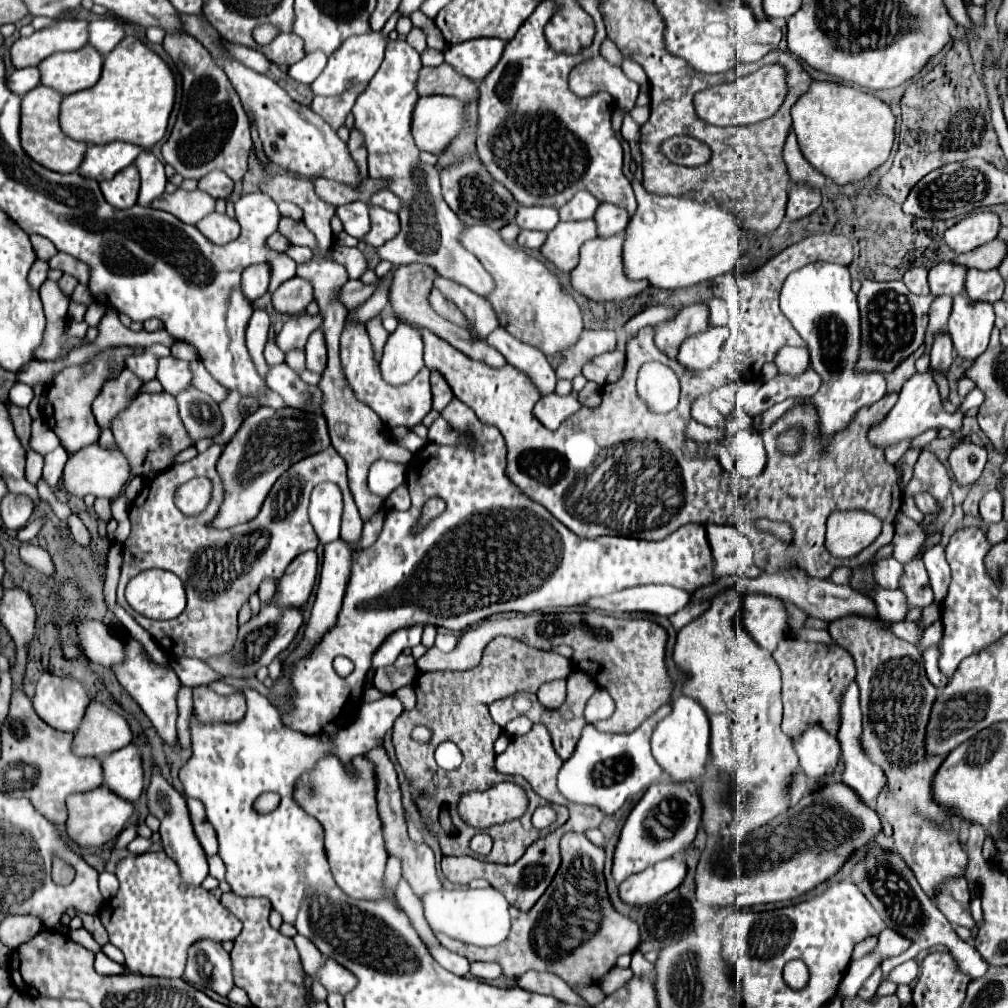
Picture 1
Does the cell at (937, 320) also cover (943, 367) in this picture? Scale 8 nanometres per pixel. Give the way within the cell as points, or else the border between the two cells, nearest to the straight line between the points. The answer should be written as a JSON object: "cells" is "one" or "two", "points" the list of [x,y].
{"cells":"two","points":[[930,353],[932,343],[934,343],[936,335],[939,335],[940,333],[948,333]]}

